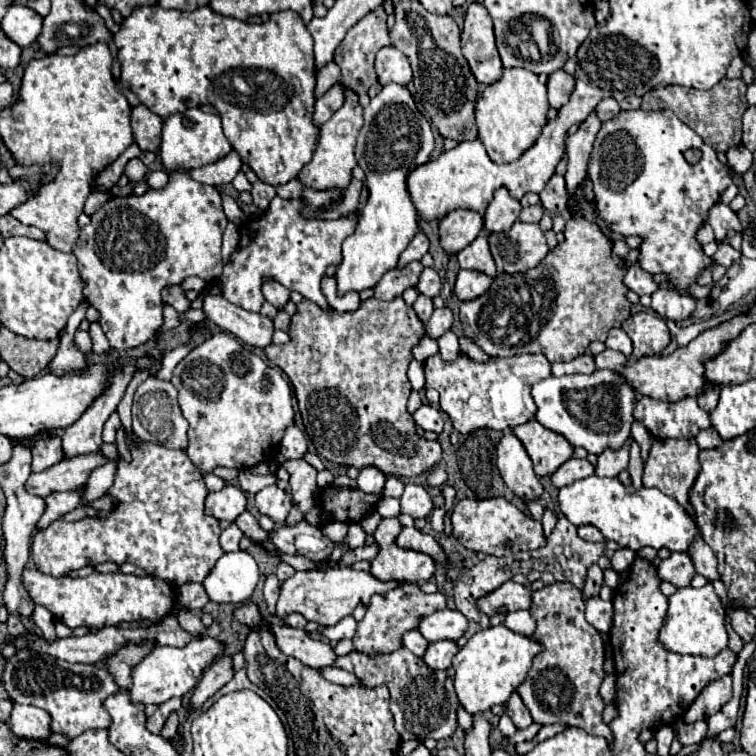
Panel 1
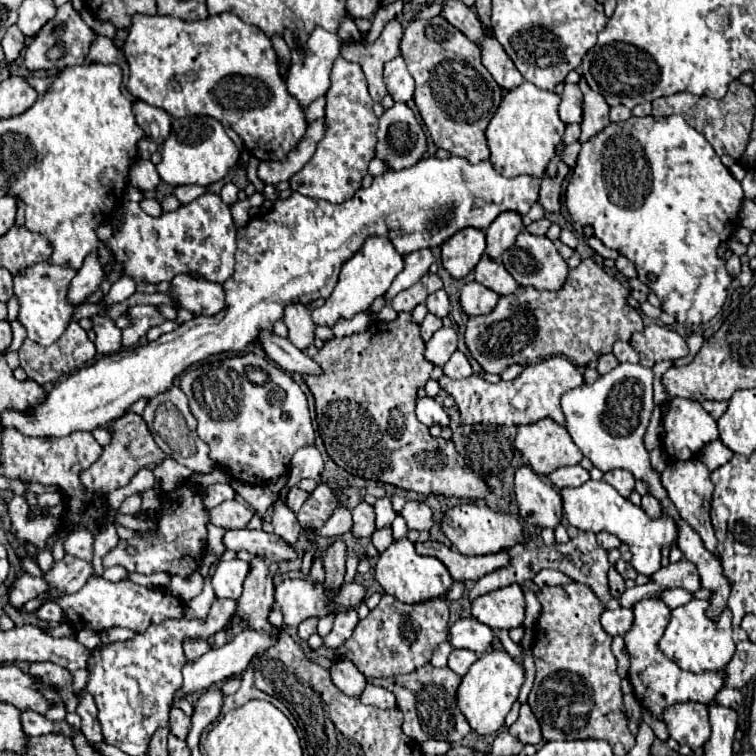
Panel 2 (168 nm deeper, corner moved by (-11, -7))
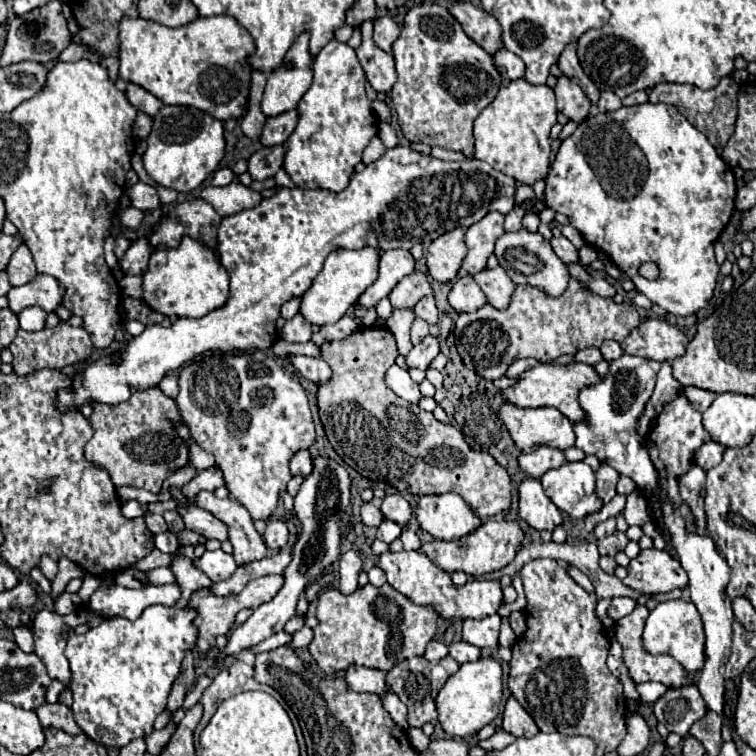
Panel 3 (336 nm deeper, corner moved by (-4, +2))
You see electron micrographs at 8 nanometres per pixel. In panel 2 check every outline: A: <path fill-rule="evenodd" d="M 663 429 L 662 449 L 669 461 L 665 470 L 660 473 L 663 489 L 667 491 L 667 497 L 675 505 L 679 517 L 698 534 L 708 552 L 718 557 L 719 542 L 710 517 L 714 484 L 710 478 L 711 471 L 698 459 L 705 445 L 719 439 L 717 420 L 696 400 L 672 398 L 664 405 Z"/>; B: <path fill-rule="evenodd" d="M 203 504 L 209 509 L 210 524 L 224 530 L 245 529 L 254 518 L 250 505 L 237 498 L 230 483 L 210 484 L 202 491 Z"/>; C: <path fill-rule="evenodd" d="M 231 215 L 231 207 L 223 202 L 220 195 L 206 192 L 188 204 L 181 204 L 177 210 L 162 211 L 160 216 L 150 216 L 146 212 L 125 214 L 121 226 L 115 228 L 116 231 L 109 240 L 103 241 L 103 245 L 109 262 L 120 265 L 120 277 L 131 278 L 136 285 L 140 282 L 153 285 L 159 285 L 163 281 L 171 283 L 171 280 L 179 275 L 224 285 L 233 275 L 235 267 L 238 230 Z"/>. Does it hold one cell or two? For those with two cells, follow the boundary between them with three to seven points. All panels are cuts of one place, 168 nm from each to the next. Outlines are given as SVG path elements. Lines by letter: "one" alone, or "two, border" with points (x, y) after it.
A: two, border (697, 459), (675, 459), (669, 462)
B: two, border (236, 498), (226, 499), (209, 509)
C: one

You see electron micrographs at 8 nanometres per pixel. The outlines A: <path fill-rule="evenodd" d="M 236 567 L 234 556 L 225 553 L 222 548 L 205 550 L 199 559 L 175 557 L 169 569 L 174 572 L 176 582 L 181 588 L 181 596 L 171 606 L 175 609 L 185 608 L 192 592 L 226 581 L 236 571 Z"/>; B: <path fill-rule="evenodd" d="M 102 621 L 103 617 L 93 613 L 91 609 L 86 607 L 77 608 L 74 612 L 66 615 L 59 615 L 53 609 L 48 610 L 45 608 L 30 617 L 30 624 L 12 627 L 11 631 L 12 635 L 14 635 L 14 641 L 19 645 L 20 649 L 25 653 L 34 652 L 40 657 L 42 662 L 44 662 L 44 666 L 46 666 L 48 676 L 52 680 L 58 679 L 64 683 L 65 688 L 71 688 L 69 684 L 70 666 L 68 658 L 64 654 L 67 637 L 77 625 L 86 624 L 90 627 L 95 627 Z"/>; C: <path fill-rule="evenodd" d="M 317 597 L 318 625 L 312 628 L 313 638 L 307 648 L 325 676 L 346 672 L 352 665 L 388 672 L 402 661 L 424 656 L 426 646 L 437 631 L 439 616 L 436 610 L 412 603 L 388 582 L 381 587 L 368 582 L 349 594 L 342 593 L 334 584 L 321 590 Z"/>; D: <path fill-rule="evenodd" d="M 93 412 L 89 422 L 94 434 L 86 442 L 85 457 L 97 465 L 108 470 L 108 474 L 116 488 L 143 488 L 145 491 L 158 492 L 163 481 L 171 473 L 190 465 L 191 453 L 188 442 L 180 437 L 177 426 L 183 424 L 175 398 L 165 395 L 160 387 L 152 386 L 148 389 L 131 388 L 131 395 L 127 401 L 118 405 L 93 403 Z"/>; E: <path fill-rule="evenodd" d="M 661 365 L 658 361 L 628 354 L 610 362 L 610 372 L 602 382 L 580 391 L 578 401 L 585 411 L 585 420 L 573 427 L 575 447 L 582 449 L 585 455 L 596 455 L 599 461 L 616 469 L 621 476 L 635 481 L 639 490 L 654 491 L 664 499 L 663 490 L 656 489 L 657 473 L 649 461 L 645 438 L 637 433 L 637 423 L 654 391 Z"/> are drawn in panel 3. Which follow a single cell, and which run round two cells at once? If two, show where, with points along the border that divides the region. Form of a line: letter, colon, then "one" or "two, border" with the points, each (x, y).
A: two, border (191, 560), (190, 562), (213, 583)
B: two, border (30, 624), (33, 638), (34, 651)
C: one
D: one
E: one

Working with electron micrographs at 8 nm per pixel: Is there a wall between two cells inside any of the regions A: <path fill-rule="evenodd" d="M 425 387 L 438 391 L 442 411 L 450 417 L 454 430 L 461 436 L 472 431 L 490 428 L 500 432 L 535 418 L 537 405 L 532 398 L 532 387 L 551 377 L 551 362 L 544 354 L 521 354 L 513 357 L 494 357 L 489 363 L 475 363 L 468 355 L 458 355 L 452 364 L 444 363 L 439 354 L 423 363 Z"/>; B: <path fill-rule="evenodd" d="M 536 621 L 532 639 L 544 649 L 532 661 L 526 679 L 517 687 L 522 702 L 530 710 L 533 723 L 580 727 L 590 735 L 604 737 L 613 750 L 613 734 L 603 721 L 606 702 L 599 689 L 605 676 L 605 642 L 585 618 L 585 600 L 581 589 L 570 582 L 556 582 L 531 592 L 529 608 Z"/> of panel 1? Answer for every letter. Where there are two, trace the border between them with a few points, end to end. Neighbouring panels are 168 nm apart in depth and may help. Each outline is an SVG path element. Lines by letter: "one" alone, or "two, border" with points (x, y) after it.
A: one
B: one

